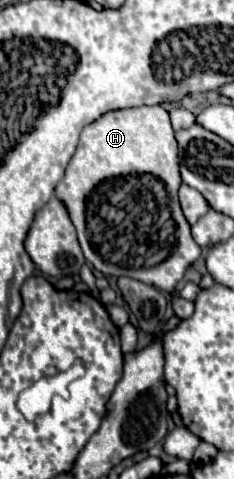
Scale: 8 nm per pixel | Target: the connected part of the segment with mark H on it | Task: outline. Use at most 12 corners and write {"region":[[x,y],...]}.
{"region":[[162,105],[82,129],[54,195],[86,261],[172,291],[202,255]]}

